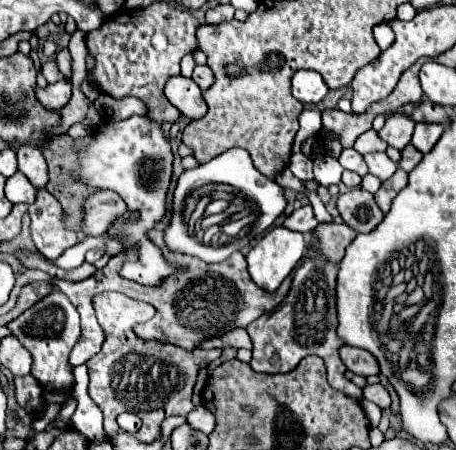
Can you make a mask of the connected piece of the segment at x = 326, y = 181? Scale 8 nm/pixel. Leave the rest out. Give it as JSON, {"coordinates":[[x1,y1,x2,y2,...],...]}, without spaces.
{"coordinates":[[318,157,318,159,314,159,314,177,324,187,338,185,342,171,344,169,340,167,338,159,334,159,334,157]]}

